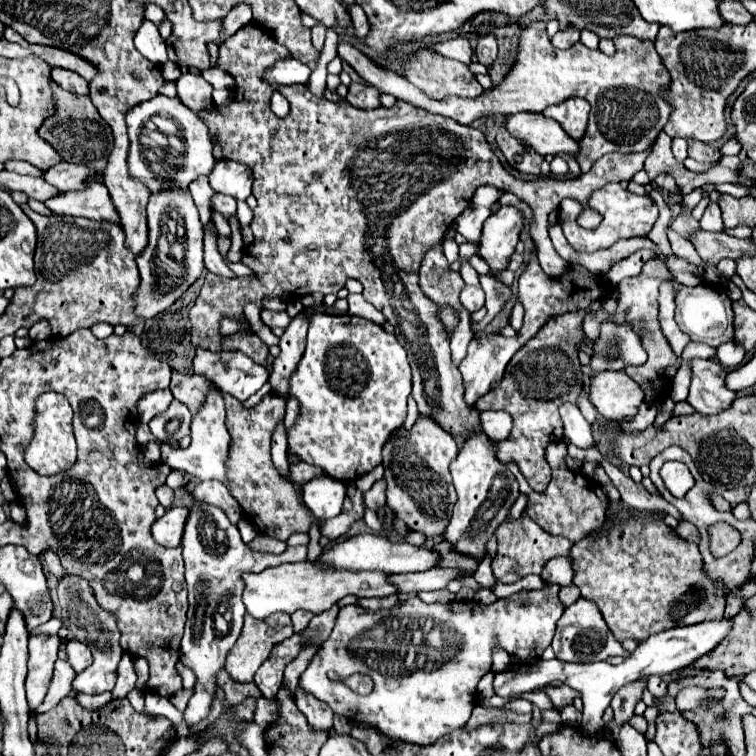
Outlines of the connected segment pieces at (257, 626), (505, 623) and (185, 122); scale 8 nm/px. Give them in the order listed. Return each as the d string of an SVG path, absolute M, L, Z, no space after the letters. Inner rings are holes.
M280 613L280 617L268 617L268 621L256 621L246 615L242 633L228 653L226 671L234 681L252 681L258 667L268 659L272 647L286 637L292 637L292 633L292 621L284 613Z
M544 585L536 591L522 589L520 593L498 599L490 605L482 605L478 601L452 601L446 605L430 605L430 621L424 613L412 611L412 617L404 617L400 607L398 611L366 611L358 605L346 605L340 609L336 627L330 637L324 641L322 649L314 655L308 669L300 677L300 685L310 691L316 699L330 705L330 709L338 715L354 723L370 723L378 727L384 735L416 743L416 745L432 745L438 737L450 733L452 729L460 729L468 723L470 713L476 705L476 685L478 681L492 669L492 651L504 649L514 657L518 665L536 663L544 649L550 645L556 629L556 621L564 611L564 603L558 599L560 585ZM328 673L336 673L340 681L332 681ZM352 673L366 673L374 679L374 691L368 697L352 693L342 679Z
M158 95L150 101L144 101L126 113L126 123L128 123L128 135L130 135L130 155L128 155L130 175L136 177L136 181L146 183L152 193L166 189L166 185L170 187L174 183L186 187L196 177L210 175L216 159L212 155L212 143L208 139L208 127L178 97L168 99L164 95ZM152 119L154 119L154 127L156 127L152 131L156 131L156 135L150 133L150 127L146 125ZM160 119L174 121L176 129L174 131L160 131L162 129L160 123L156 125L156 121L160 121Z

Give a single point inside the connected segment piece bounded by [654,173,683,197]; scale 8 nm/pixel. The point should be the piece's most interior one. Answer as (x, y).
(664, 181)

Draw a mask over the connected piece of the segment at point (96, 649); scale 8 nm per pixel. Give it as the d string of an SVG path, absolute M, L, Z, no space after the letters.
M66 575L64 579L60 579L58 601L62 607L64 627L72 633L74 639L86 643L94 655L94 663L90 667L86 667L82 673L76 673L76 677L72 681L72 689L78 693L88 693L88 695L112 691L114 683L116 683L116 667L124 653L118 643L120 631L116 627L116 617L112 617L112 613L100 609L100 605L94 599L92 589L88 587L88 583L84 579L80 581L78 577L72 577L72 575Z

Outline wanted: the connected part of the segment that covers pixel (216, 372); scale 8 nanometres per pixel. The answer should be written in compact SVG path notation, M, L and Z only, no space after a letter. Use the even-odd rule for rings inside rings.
M202 347L197 348L194 373L204 375L220 387L220 391L236 397L238 401L246 401L268 381L266 367L254 363L240 351L212 353Z

